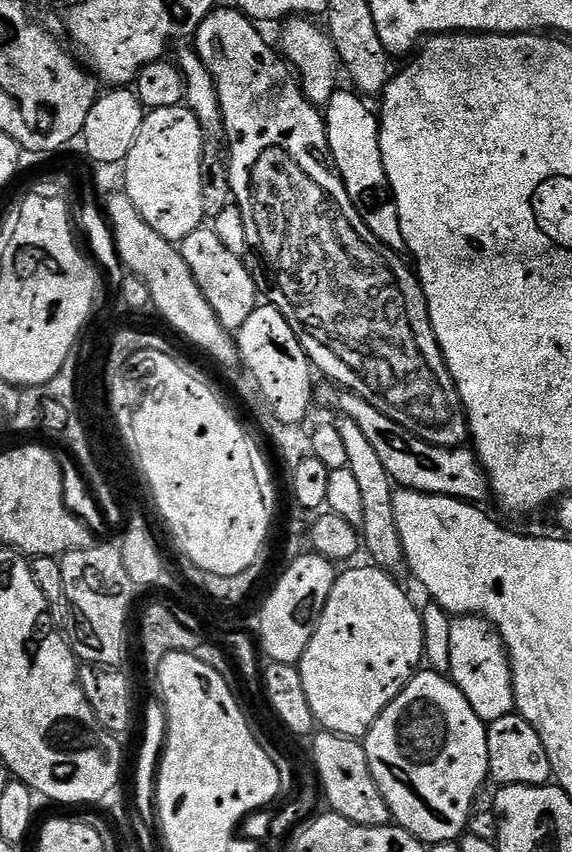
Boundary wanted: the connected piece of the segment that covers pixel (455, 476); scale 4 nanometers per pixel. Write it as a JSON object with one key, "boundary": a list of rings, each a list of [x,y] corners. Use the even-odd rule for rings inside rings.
{"boundary":[[[335,387],[319,389],[318,400],[324,404],[332,404],[336,400],[337,413],[358,422],[360,429],[366,434],[367,441],[374,446],[375,453],[382,460],[385,470],[401,489],[409,492],[425,492],[431,496],[455,496],[457,500],[484,502],[489,499],[490,483],[488,473],[480,464],[475,451],[471,447],[439,448],[426,442],[418,434],[406,430],[394,418],[386,418],[382,410],[370,406],[361,396],[351,390],[337,391]]]}

